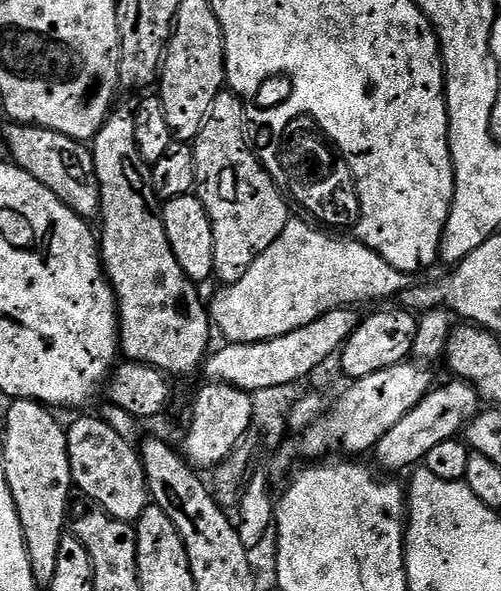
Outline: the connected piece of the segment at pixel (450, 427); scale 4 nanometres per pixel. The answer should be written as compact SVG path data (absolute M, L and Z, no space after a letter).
M451 379L448 385L443 385L440 389L439 386L432 388L431 392L423 396L421 403L417 403L417 407L413 407L413 411L405 415L405 419L400 419L390 431L385 431L373 453L373 457L379 460L378 468L388 469L391 472L388 474L395 475L398 469L410 470L426 462L429 451L433 451L433 447L446 441L456 440L480 412L479 390L472 384Z

